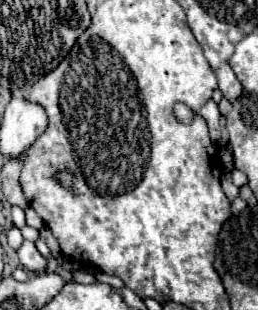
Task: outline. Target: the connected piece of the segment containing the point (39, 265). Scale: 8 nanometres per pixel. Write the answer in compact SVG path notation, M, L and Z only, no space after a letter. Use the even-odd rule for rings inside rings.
M24 241L20 245L18 257L20 257L20 263L30 271L44 271L46 269L46 259L38 253L38 249L32 241Z

